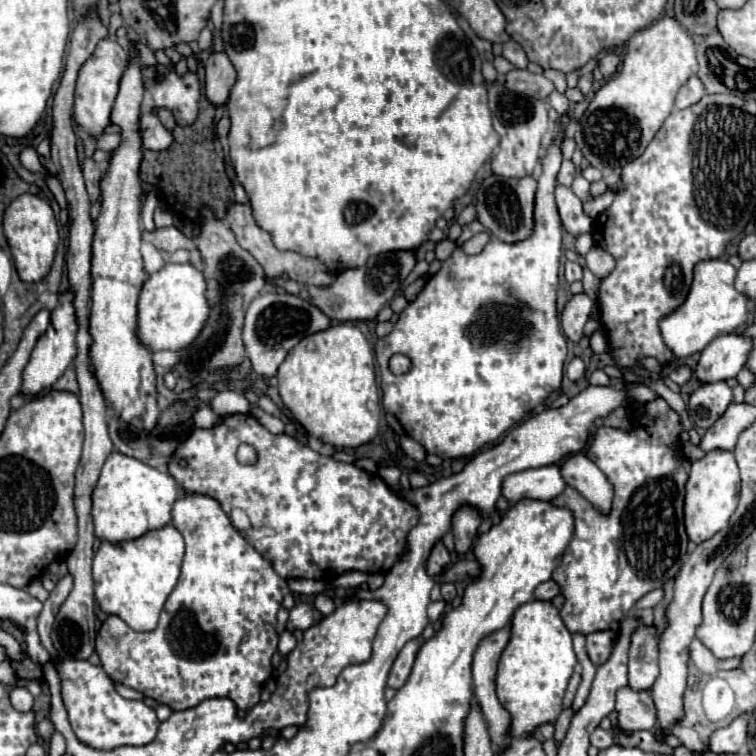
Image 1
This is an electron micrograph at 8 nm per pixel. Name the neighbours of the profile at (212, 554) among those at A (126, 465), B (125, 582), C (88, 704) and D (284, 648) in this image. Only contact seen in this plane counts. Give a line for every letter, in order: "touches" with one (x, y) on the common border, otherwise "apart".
A: touches (172, 506)
B: touches (166, 598)
C: touches (107, 674)
D: touches (277, 643)

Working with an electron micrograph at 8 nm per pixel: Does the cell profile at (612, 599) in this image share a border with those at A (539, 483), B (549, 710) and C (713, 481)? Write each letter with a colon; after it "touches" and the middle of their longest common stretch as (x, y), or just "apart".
A: touches (559, 493)
B: touches (563, 622)
C: touches (684, 504)

